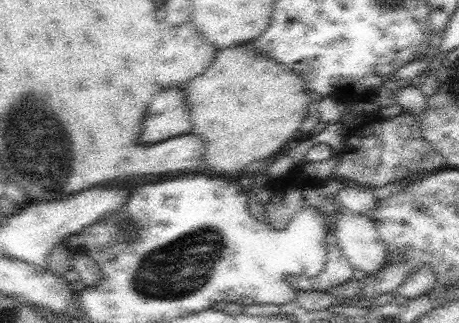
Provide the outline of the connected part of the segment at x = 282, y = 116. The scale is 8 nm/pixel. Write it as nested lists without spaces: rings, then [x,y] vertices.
[[[253,41],[218,50],[214,62],[199,77],[187,82],[183,88],[191,114],[191,130],[205,142],[204,164],[214,174],[239,174],[248,170],[256,160],[271,161],[282,148],[298,134],[307,117],[308,104],[315,98],[304,79],[288,66],[268,57],[253,47]]]

